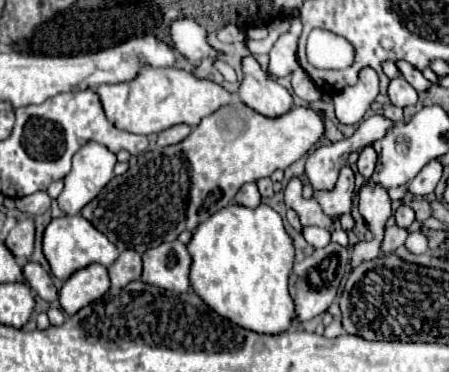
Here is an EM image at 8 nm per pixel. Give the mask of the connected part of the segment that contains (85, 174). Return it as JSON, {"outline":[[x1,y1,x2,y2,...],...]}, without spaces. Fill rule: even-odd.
{"outline":[[88,142,84,144,72,158,72,170,64,178,64,192,58,196,58,206,66,214,78,214,96,194,112,180,116,166,116,154,112,154,104,144,100,142]]}

